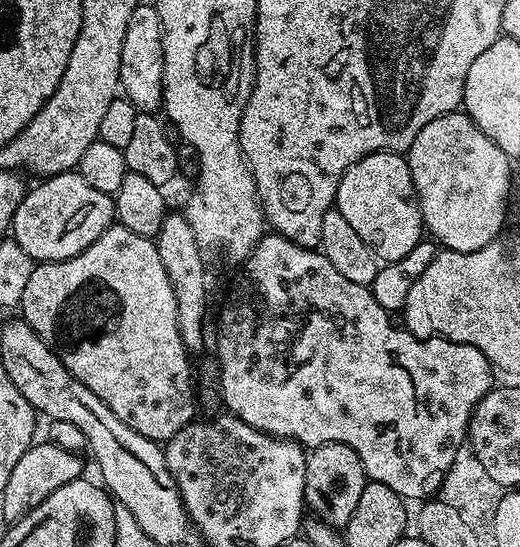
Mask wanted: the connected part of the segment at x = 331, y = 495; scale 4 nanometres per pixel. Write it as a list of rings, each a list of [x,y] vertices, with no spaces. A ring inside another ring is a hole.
[[[331,441],[325,445],[315,446],[308,453],[304,503],[307,512],[322,523],[343,530],[344,526],[350,523],[350,515],[354,515],[354,507],[358,507],[358,499],[365,484],[362,459],[358,459],[354,447],[346,447],[342,443]]]

